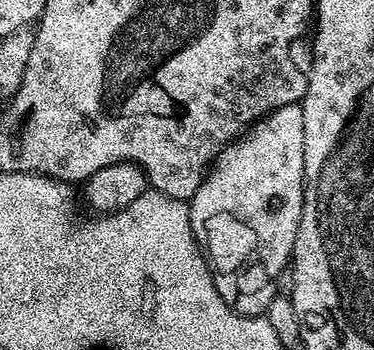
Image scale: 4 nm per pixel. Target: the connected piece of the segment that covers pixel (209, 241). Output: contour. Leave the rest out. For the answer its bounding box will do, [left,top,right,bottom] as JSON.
[188,103,305,315]

